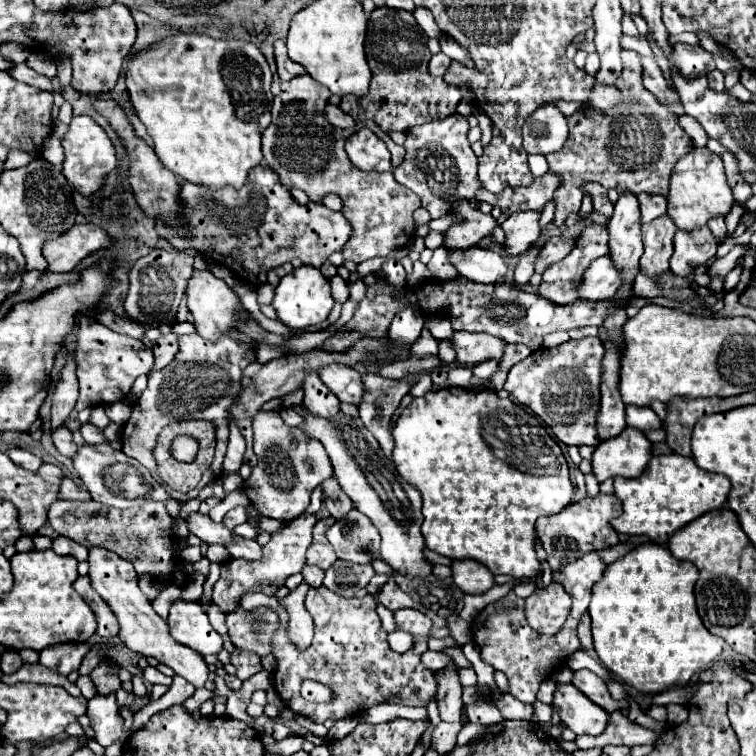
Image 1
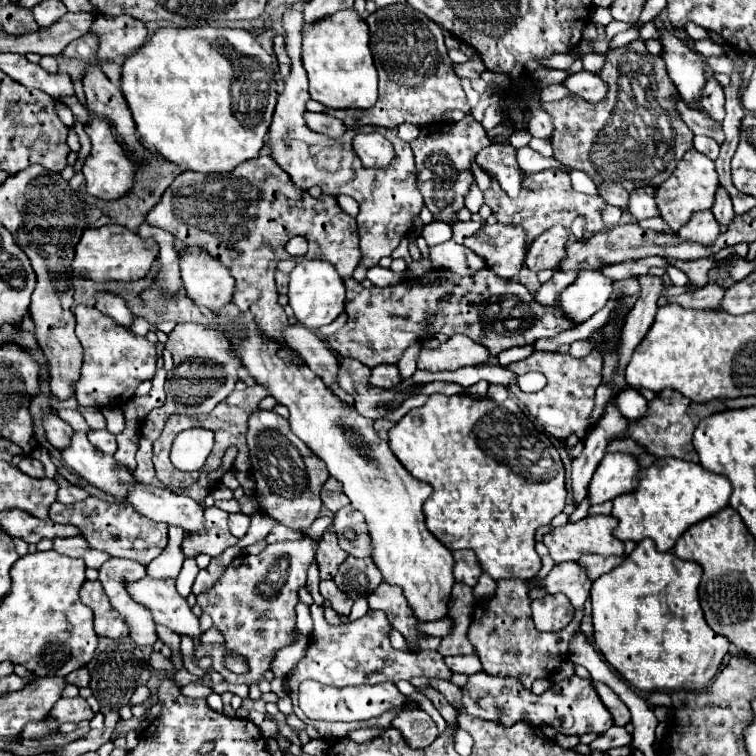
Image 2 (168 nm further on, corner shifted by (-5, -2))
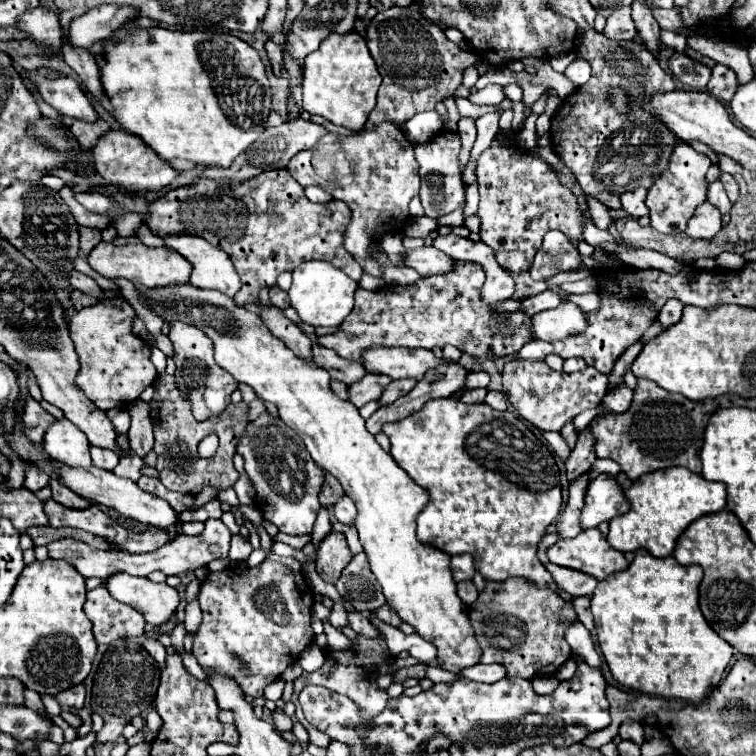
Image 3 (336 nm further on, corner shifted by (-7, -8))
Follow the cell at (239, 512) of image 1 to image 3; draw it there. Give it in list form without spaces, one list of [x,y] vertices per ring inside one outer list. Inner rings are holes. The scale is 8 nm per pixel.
[[[233,535],[231,539],[231,549],[229,549],[229,559],[233,563],[239,563],[239,561],[247,561],[249,555],[251,555],[253,547],[247,539],[243,539],[241,535]]]

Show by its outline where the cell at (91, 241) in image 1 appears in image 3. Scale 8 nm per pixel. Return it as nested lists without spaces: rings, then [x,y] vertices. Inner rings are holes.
[[[119,237],[111,243],[99,243],[91,255],[89,265],[103,277],[123,277],[129,279],[137,287],[159,287],[159,285],[175,285],[175,283],[189,283],[193,265],[173,249],[167,247],[147,247],[137,237]]]

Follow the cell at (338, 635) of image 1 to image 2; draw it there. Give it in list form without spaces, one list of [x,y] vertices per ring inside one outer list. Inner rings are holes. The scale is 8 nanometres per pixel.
[[[311,605],[311,617],[313,617],[313,637],[309,643],[309,651],[305,655],[305,659],[301,659],[293,671],[287,675],[287,683],[289,683],[289,695],[293,699],[293,707],[295,707],[295,715],[299,719],[303,719],[307,725],[315,725],[319,729],[321,735],[333,735],[337,739],[347,737],[349,731],[365,727],[365,725],[381,725],[383,729],[387,729],[391,725],[391,721],[403,713],[403,711],[413,711],[413,709],[421,709],[421,705],[415,705],[413,701],[403,703],[399,709],[391,709],[379,717],[373,717],[369,721],[353,721],[353,723],[339,723],[339,721],[313,721],[309,717],[305,717],[299,711],[297,705],[297,689],[301,685],[301,681],[305,679],[315,679],[320,683],[334,686],[337,688],[346,686],[361,685],[361,683],[379,683],[379,681],[411,681],[413,677],[427,677],[427,679],[451,679],[451,671],[447,669],[447,665],[443,663],[443,655],[439,651],[415,651],[415,653],[401,653],[397,649],[391,647],[389,643],[389,621],[385,617],[385,613],[373,611],[369,609],[363,617],[349,621],[345,625],[331,625],[325,615],[323,615],[323,605]]]

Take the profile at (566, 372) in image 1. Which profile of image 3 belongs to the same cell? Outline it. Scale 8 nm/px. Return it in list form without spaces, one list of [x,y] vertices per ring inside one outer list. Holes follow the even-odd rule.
[[[511,359],[503,367],[503,393],[513,409],[543,431],[559,431],[569,419],[585,409],[597,407],[609,389],[607,375],[601,375],[593,367],[585,367],[577,373],[563,373],[549,369],[543,361],[519,361]]]

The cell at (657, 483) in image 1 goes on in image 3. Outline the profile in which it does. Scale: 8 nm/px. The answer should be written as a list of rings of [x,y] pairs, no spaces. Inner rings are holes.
[[[669,467],[647,473],[633,481],[633,485],[625,491],[629,511],[609,523],[607,543],[621,553],[647,549],[653,557],[669,557],[673,555],[679,535],[689,527],[689,523],[725,509],[725,497],[727,491],[723,483],[707,481],[685,467]]]

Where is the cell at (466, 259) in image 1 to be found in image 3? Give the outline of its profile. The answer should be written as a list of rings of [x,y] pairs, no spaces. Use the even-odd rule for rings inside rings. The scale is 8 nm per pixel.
[[[425,245],[421,249],[407,249],[403,253],[403,261],[405,261],[405,267],[415,269],[423,277],[453,271],[453,259],[441,255],[441,251],[437,251],[431,245]]]

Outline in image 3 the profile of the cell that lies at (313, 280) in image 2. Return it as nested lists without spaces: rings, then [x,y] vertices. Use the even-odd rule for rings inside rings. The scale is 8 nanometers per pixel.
[[[305,261],[293,271],[293,283],[289,289],[291,307],[299,313],[301,321],[313,327],[327,325],[339,327],[343,319],[353,311],[353,295],[357,291],[357,281],[347,277],[341,269],[333,267],[327,261]]]

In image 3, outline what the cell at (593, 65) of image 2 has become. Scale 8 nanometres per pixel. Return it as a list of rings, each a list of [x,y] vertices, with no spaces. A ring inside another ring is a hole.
[[[575,59],[567,69],[565,75],[571,79],[571,83],[575,87],[581,87],[589,81],[589,63],[585,63],[583,59]]]

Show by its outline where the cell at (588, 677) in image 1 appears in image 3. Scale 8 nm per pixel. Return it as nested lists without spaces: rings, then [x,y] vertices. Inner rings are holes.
[[[627,721],[627,723],[621,725],[619,737],[621,737],[621,739],[627,739],[627,741],[633,741],[633,743],[637,743],[637,745],[643,745],[643,743],[645,743],[645,731],[643,731],[643,725],[641,725],[641,723]]]

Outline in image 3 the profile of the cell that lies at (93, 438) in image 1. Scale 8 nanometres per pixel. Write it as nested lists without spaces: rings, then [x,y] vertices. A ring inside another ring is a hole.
[[[91,447],[91,459],[93,459],[93,465],[107,469],[107,471],[113,471],[115,465],[119,463],[119,457],[113,455],[113,451],[99,449],[99,447]]]

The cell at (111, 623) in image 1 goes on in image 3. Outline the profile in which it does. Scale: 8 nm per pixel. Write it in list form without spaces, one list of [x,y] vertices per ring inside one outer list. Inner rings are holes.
[[[103,585],[87,591],[85,613],[93,623],[93,635],[97,643],[139,637],[145,631],[145,619],[135,609],[115,601]]]

